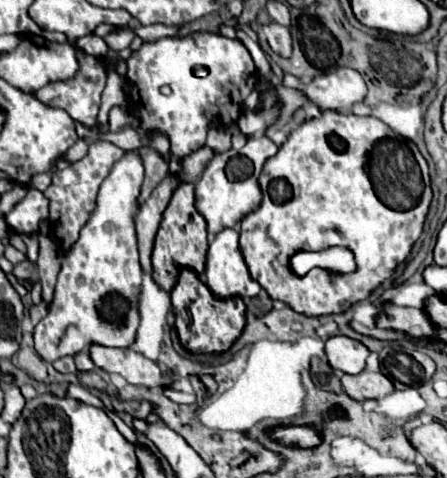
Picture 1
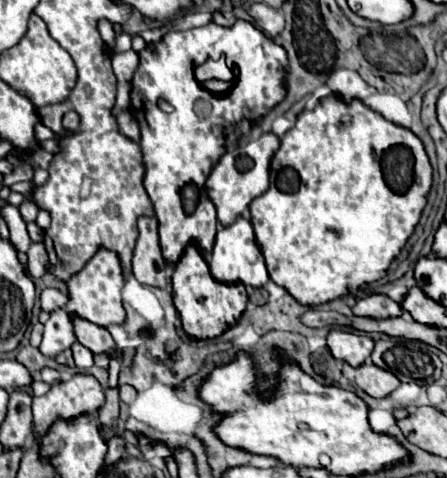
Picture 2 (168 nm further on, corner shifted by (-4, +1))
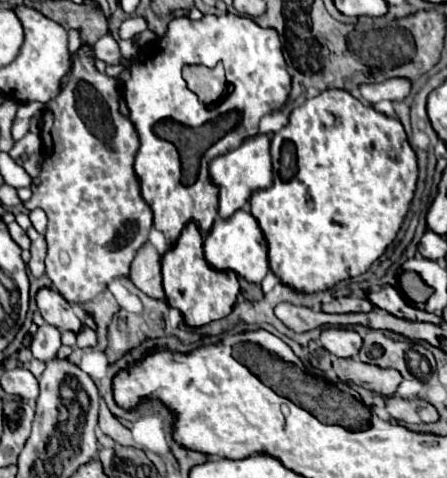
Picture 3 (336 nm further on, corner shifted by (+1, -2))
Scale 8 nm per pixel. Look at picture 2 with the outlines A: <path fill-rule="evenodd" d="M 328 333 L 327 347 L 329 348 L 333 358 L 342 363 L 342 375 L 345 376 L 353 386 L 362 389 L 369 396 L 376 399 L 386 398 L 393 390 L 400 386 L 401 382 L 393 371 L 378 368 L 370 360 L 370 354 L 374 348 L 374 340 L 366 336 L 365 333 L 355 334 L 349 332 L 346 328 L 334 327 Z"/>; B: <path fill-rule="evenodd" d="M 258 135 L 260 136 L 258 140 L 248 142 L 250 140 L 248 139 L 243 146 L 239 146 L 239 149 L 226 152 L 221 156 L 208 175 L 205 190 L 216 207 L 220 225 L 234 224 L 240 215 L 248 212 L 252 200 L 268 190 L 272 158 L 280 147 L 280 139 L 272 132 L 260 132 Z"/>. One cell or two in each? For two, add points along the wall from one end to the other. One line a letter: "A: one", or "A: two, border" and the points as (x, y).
A: two, border (369, 359), (364, 360), (357, 366), (347, 362), (342, 363)
B: one

